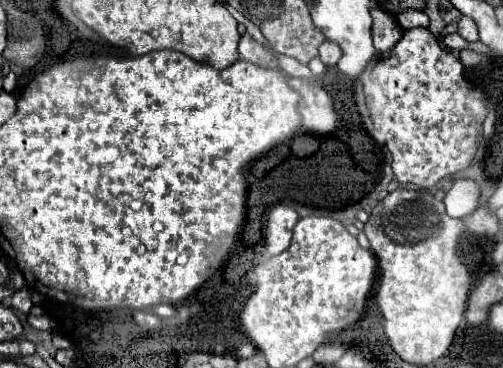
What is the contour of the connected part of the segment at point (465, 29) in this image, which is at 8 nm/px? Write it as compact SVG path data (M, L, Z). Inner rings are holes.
M461 17L461 21L459 21L459 31L457 31L465 41L469 41L469 43L475 43L479 37L477 37L477 27L475 27L475 23L473 23L473 19L469 19L469 17Z

